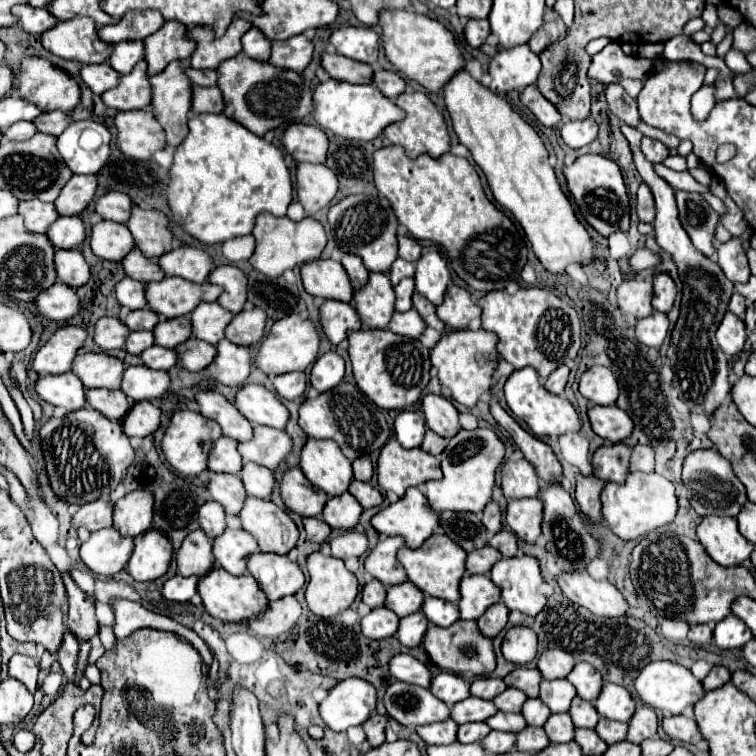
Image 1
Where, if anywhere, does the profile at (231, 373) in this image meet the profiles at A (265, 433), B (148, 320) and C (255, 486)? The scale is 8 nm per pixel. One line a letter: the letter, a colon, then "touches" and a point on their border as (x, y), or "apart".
A: apart
B: apart
C: apart

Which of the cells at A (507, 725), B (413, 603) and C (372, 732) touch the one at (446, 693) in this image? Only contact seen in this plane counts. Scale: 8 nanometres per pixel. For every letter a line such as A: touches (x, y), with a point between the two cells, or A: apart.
A: apart
B: apart
C: apart

